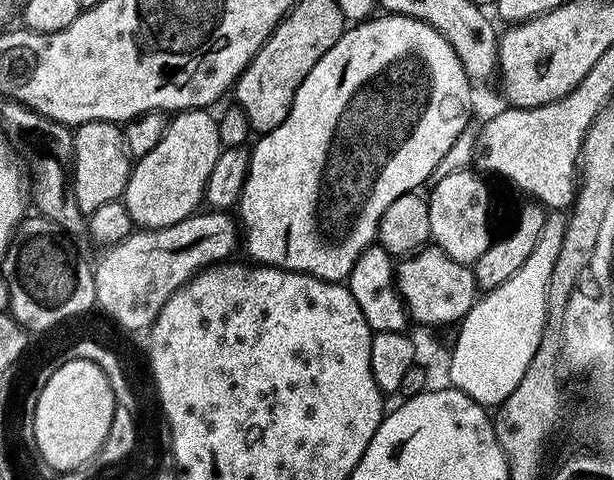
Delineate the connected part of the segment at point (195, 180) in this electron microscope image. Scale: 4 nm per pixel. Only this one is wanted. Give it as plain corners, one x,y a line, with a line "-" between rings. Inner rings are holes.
176,132
165,135
159,144
149,147
148,153
133,167
132,176
124,188
122,203
128,209
128,217
132,219
137,229
156,229
172,227
191,216
201,206
206,196
208,179
218,162
222,145
219,135
191,136
188,132

